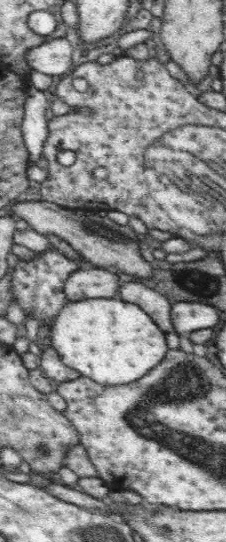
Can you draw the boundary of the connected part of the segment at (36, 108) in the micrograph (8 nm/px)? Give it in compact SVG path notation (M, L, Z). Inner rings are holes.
M29 78L25 79L25 83L27 83L27 98L25 98L21 133L23 133L25 147L29 151L29 162L27 162L27 168L29 168L41 158L45 140L49 136L45 114L50 104L43 91L29 83Z

